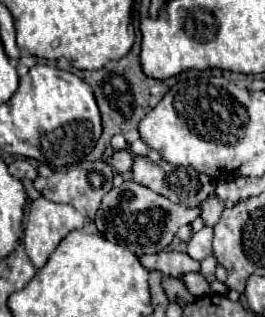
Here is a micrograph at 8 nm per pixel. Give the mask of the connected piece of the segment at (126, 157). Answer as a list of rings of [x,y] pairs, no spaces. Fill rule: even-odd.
[[[114,151],[114,155],[112,155],[112,159],[110,159],[110,165],[112,165],[112,169],[114,171],[118,171],[118,173],[130,173],[130,169],[132,169],[132,155],[130,155],[130,151]]]

